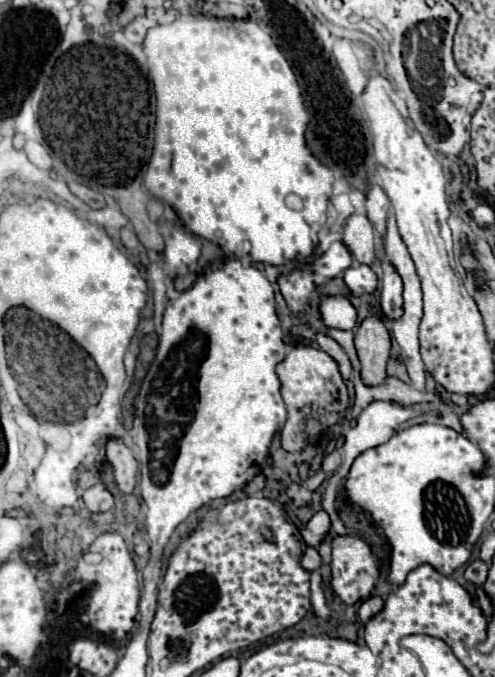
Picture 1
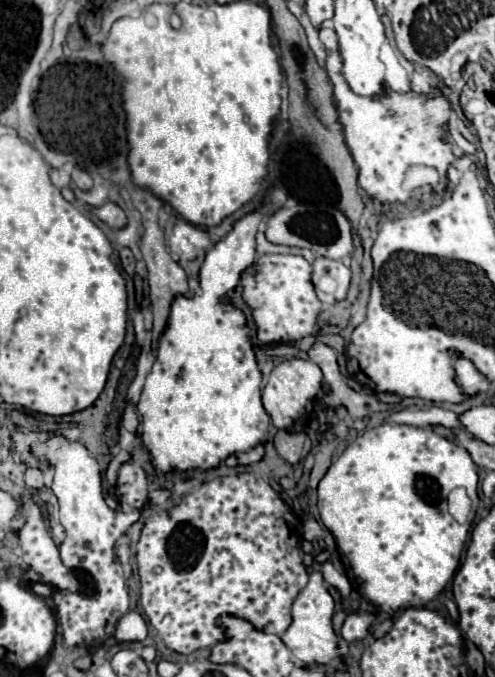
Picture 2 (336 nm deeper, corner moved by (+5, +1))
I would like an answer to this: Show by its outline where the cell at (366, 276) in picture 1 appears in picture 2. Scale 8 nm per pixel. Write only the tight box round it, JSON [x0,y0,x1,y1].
[312,258,350,302]

